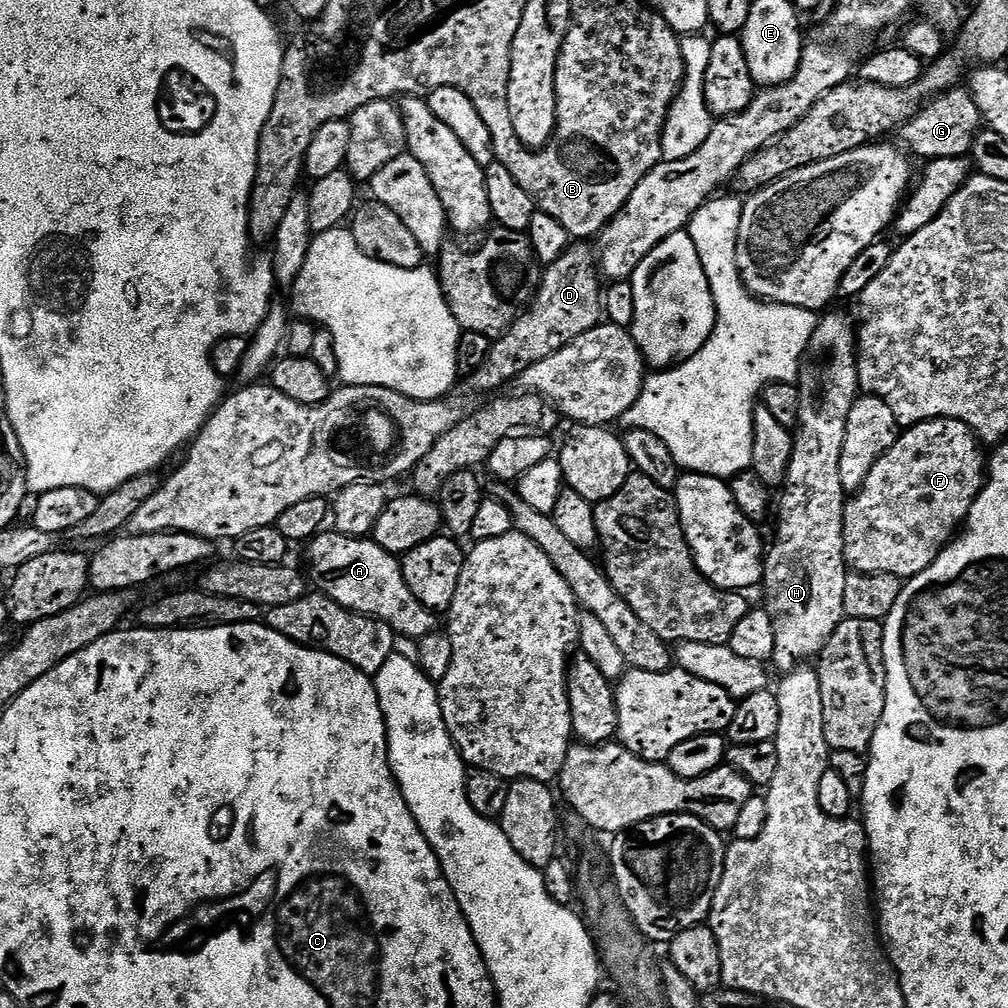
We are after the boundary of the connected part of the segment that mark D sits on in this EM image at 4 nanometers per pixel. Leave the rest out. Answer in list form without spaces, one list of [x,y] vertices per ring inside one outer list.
[[[584,242],[573,243],[558,258],[558,262],[547,265],[540,277],[540,286],[531,304],[521,312],[520,317],[508,332],[495,337],[484,364],[466,376],[464,388],[468,392],[497,393],[503,384],[515,381],[534,362],[550,358],[562,350],[574,338],[586,334],[602,320],[602,276],[598,271],[598,256],[588,249]]]

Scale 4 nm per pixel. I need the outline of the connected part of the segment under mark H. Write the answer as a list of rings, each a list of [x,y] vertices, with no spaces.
[[[829,311],[829,316],[821,315],[819,317],[814,334],[810,338],[810,342],[804,351],[804,359],[800,362],[800,375],[798,377],[798,387],[800,390],[800,423],[794,429],[794,439],[792,441],[792,458],[788,463],[788,474],[784,478],[782,491],[784,493],[778,496],[778,512],[780,508],[780,521],[776,524],[776,541],[771,541],[770,547],[767,549],[764,557],[764,579],[762,581],[762,589],[764,588],[764,596],[766,607],[770,618],[774,622],[774,654],[771,658],[771,663],[776,664],[777,673],[783,674],[791,672],[794,668],[799,668],[811,658],[819,657],[820,651],[826,646],[826,642],[834,634],[836,627],[840,625],[840,621],[845,619],[844,607],[842,606],[842,598],[846,595],[846,578],[850,575],[848,560],[844,556],[844,506],[846,503],[846,493],[842,486],[842,442],[846,442],[846,422],[850,410],[854,410],[854,402],[861,395],[862,389],[860,379],[858,378],[858,370],[856,369],[856,361],[858,359],[858,328],[852,320],[844,312]]]

